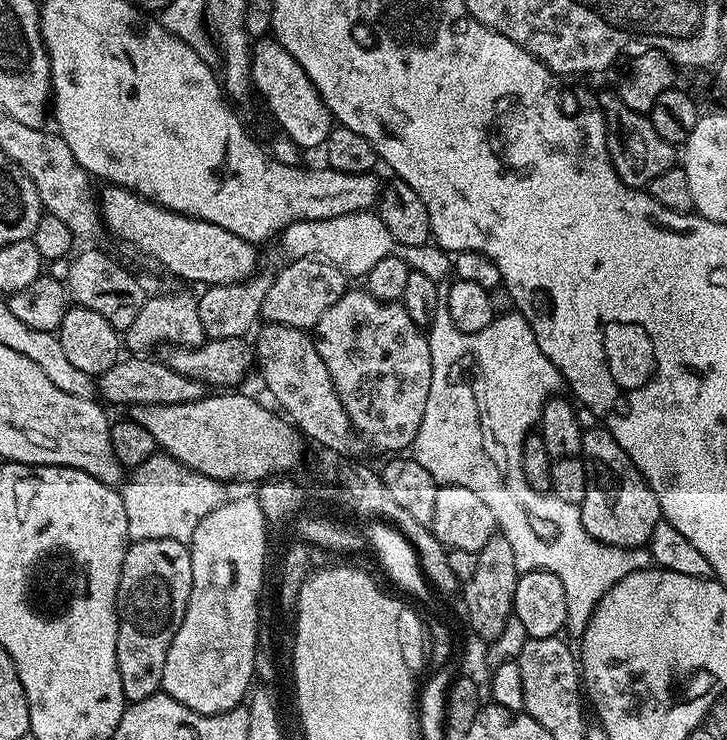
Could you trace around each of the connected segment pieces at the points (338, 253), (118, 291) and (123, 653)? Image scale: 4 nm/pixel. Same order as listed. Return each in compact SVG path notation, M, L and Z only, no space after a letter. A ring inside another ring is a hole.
M372 210L351 212L325 220L296 220L289 228L284 229L279 240L288 260L327 260L341 268L349 277L367 277L377 262L382 262L382 258L393 255L394 252L390 230L386 230L382 218Z
M96 248L78 252L71 257L72 265L66 281L69 301L86 310L94 310L94 314L102 314L102 318L106 318L106 322L110 322L110 326L117 330L128 328L144 305L146 291L143 286L114 257Z
M150 538L129 543L116 591L116 613L120 619L116 657L125 701L150 698L154 693L161 691L162 666L166 666L170 642L174 642L174 634L178 634L178 626L182 626L182 618L190 602L191 585L190 548L185 541L174 538Z

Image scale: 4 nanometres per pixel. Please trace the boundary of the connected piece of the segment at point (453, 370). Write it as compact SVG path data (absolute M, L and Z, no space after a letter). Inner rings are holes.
M441 306L436 311L426 332L432 363L430 398L426 398L426 414L422 414L422 426L418 426L410 452L418 463L430 470L437 485L466 486L466 490L478 494L478 498L486 502L499 531L514 550L517 573L547 574L562 582L566 590L566 632L579 638L584 635L584 627L600 599L622 578L653 567L652 556L647 547L619 548L598 542L586 534L577 505L562 502L551 491L537 490L526 482L520 470L524 439L539 425L544 403L559 393L556 391L562 388L562 377L554 362L542 354L542 346L538 346L538 338L534 338L527 318L513 310L503 313L502 320L504 332L500 332L496 322L481 332L460 332L447 307Z

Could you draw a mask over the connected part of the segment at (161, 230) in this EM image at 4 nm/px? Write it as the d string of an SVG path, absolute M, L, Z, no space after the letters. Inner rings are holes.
M115 186L105 187L105 192L101 191L98 196L98 203L100 206L100 219L103 227L108 228L121 240L124 244L129 244L136 252L141 252L144 256L149 256L154 263L160 268L165 268L172 276L181 276L184 280L193 280L194 283L200 284L199 286L211 286L213 284L239 284L248 279L249 276L253 275L257 271L258 265L256 265L256 248L257 245L250 240L243 240L238 238L238 234L230 234L230 230L222 230L222 226L214 226L210 222L205 220L199 220L193 216L183 216L181 212L175 212L169 208L163 208L161 204L156 204L153 200L148 200L144 196L139 196L137 192L130 191L129 188L118 188Z

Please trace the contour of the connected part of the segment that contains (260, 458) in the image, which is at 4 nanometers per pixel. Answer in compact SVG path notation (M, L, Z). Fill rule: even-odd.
M224 390L174 406L134 404L130 419L154 434L157 449L215 480L263 482L277 474L291 473L288 471L298 467L304 456L306 440L300 429L283 415L275 416L266 405L238 393Z

